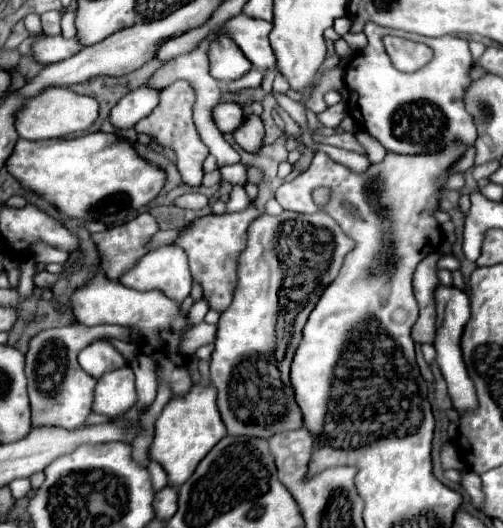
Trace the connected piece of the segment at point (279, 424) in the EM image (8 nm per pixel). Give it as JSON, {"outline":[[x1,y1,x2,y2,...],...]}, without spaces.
{"outline":[[323,210,315,212,313,216,295,212,283,212,281,216,263,214,249,226,247,248,239,258,239,284,231,306,221,314,217,324,209,374,211,384,219,390,219,412,231,436,269,440,279,432,299,430,305,426,303,414,295,402,289,368,311,310,319,302,321,292,337,278,339,268,353,246,355,242,347,238,341,226]]}

